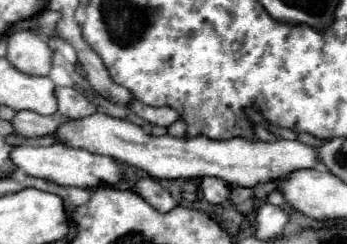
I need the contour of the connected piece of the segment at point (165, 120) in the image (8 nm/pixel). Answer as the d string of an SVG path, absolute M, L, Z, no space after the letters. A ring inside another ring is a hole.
M133 99L129 103L129 109L139 115L141 119L149 121L151 125L163 125L163 127L169 127L173 125L177 119L179 119L179 113L171 107L151 107L151 105L143 105L141 101Z

